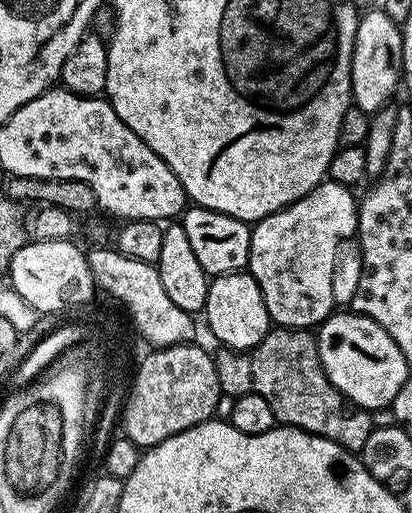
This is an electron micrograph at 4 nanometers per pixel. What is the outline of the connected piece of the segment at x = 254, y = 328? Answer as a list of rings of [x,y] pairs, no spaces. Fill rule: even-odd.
[[[248,272],[218,274],[210,281],[207,304],[203,311],[204,318],[210,332],[227,350],[255,348],[269,335],[271,329],[271,319],[267,312],[267,304],[263,300],[263,292],[253,275]]]

